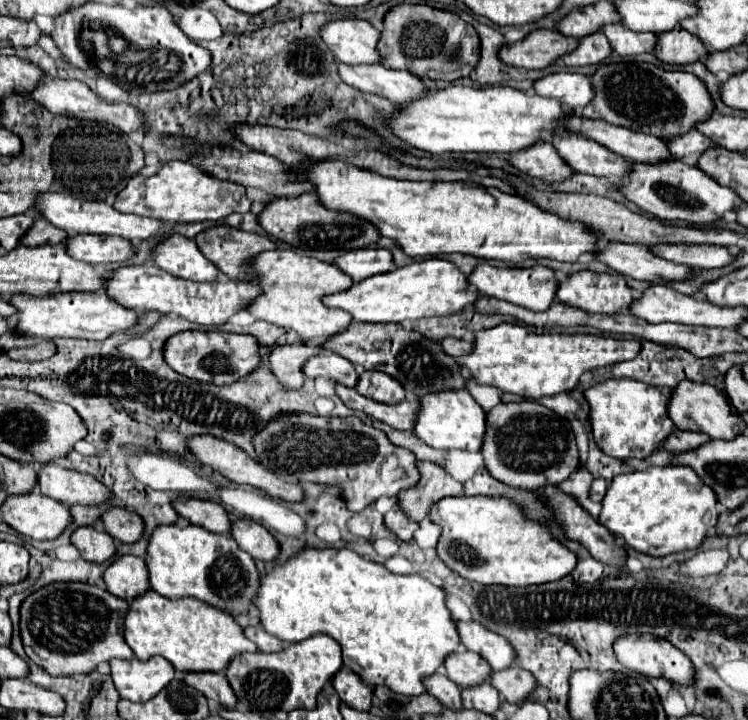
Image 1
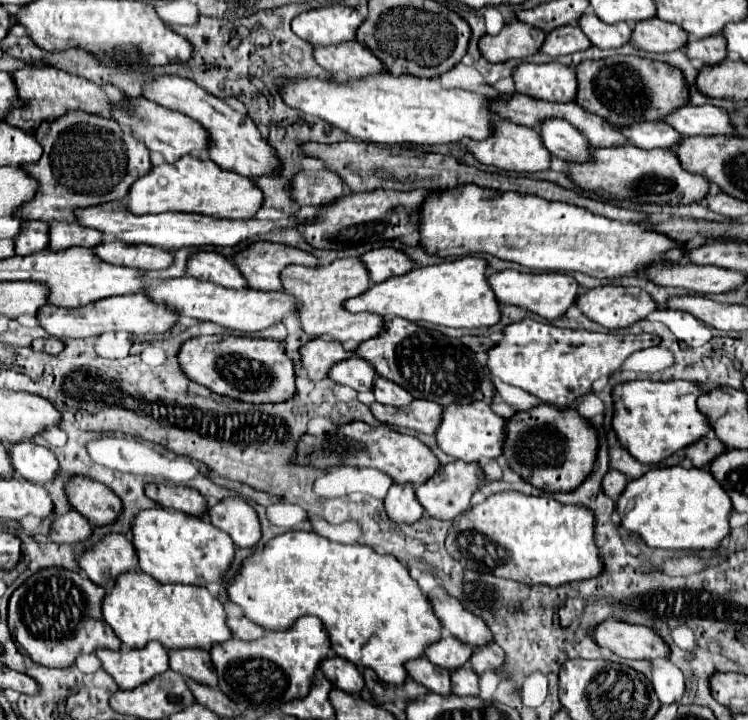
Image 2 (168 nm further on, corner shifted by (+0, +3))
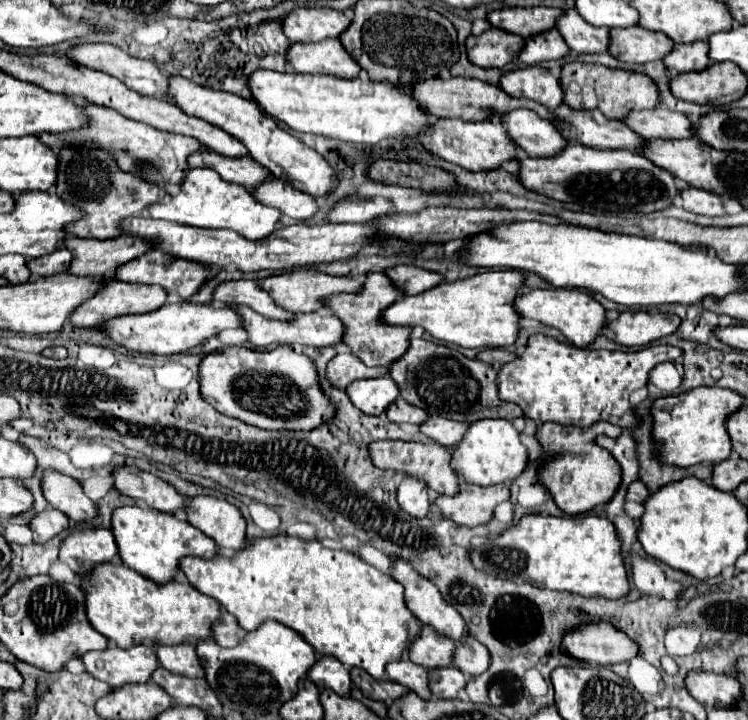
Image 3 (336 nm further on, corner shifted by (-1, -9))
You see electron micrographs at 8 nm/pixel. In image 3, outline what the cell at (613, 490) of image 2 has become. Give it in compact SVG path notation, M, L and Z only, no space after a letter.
M637 480L637 482L633 482L633 484L629 486L629 490L627 490L627 500L633 500L633 502L645 502L647 494L651 494L651 492L647 490L647 486L645 486L641 480Z

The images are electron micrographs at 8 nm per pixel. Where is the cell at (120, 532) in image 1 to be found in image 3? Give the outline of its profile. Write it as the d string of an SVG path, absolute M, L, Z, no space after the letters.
M45 470L41 478L41 490L45 500L65 512L75 522L89 522L97 514L97 506L83 494L81 484L57 470Z

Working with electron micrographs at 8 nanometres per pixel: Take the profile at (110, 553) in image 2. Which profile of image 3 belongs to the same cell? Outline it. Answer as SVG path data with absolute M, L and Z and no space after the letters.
M105 528L75 530L65 536L59 546L59 560L75 574L89 572L93 566L117 558L117 544L113 534Z

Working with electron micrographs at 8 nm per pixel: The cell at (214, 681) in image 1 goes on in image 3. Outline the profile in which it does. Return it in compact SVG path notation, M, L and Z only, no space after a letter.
M179 644L179 648L155 648L155 652L159 656L159 664L165 670L173 674L183 674L189 678L203 676L203 668L191 644Z

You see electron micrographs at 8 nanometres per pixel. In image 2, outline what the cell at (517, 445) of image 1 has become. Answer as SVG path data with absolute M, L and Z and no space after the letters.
M542 404L526 412L516 412L512 418L506 420L506 444L502 448L502 456L506 464L532 486L546 492L570 492L578 484L582 484L582 480L592 472L594 460L596 460L596 446L598 446L596 430L588 424L588 420L578 416L578 412L560 410L560 408Z

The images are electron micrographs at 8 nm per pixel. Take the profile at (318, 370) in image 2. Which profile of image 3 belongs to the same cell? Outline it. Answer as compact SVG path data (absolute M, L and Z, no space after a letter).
M337 354L327 366L327 378L339 388L347 388L355 380L381 376L389 376L389 368L367 368L355 354Z

